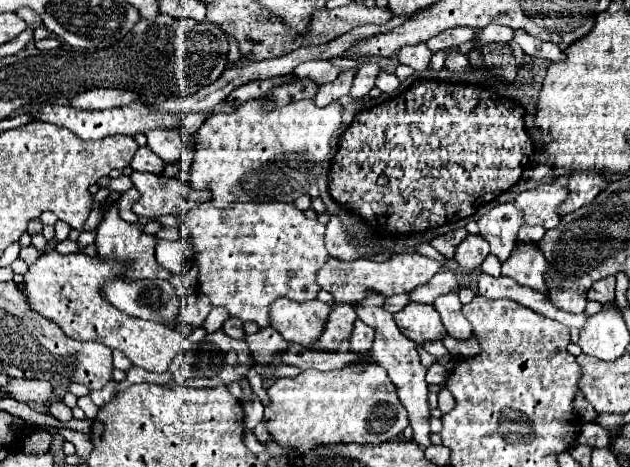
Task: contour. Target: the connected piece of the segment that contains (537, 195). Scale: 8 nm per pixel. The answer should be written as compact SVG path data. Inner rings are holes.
M547 182L547 184L539 184L533 190L525 190L517 194L515 204L525 212L525 220L529 226L539 224L545 230L549 230L559 226L561 222L559 206L561 206L561 200L567 198L567 194L569 194L567 186Z

